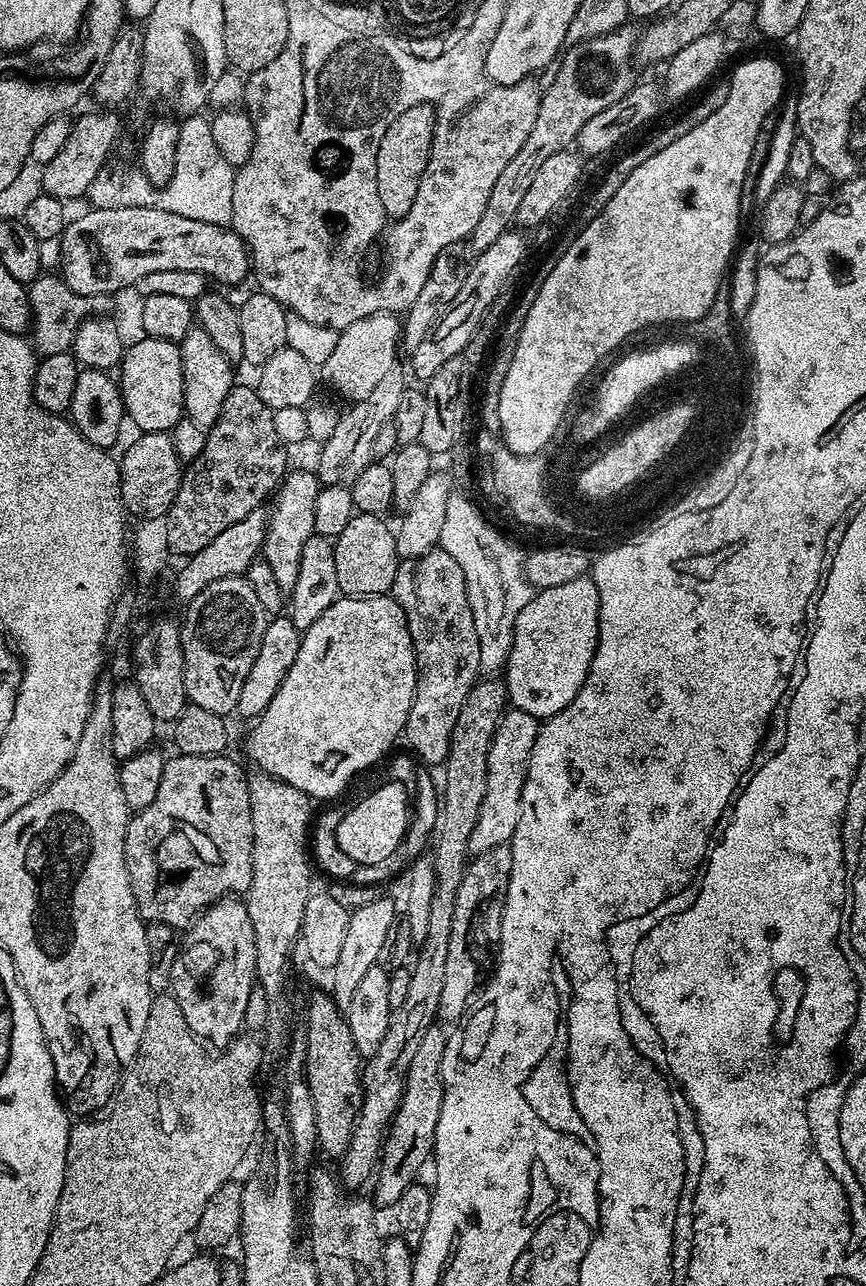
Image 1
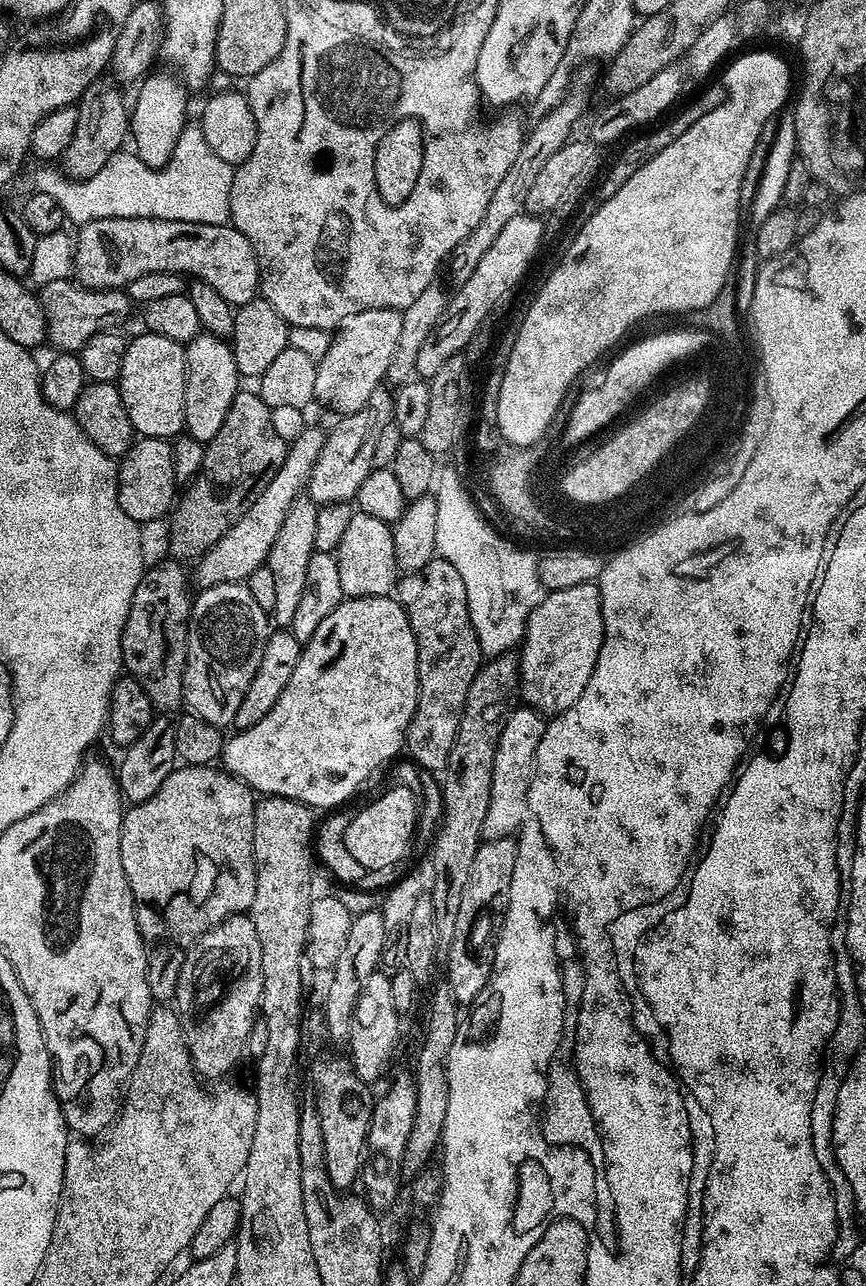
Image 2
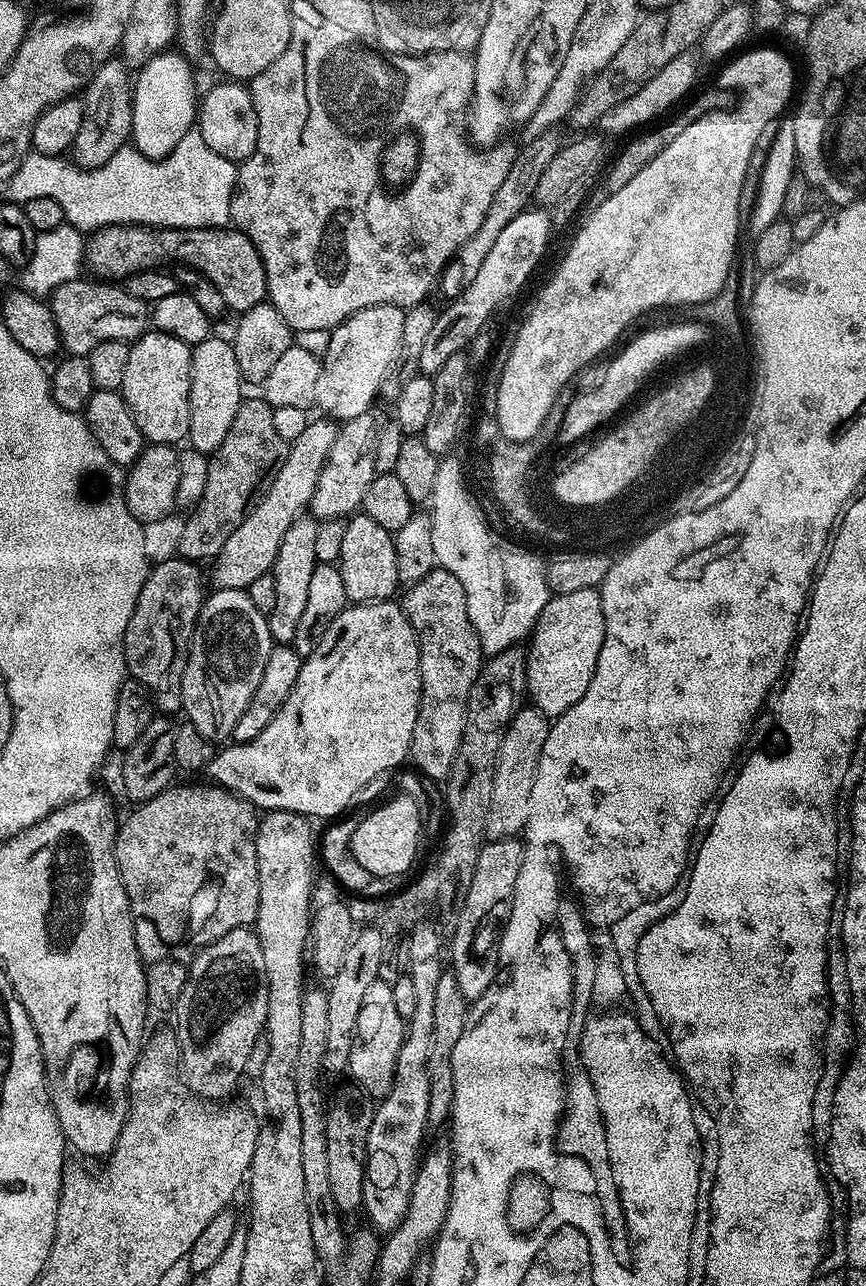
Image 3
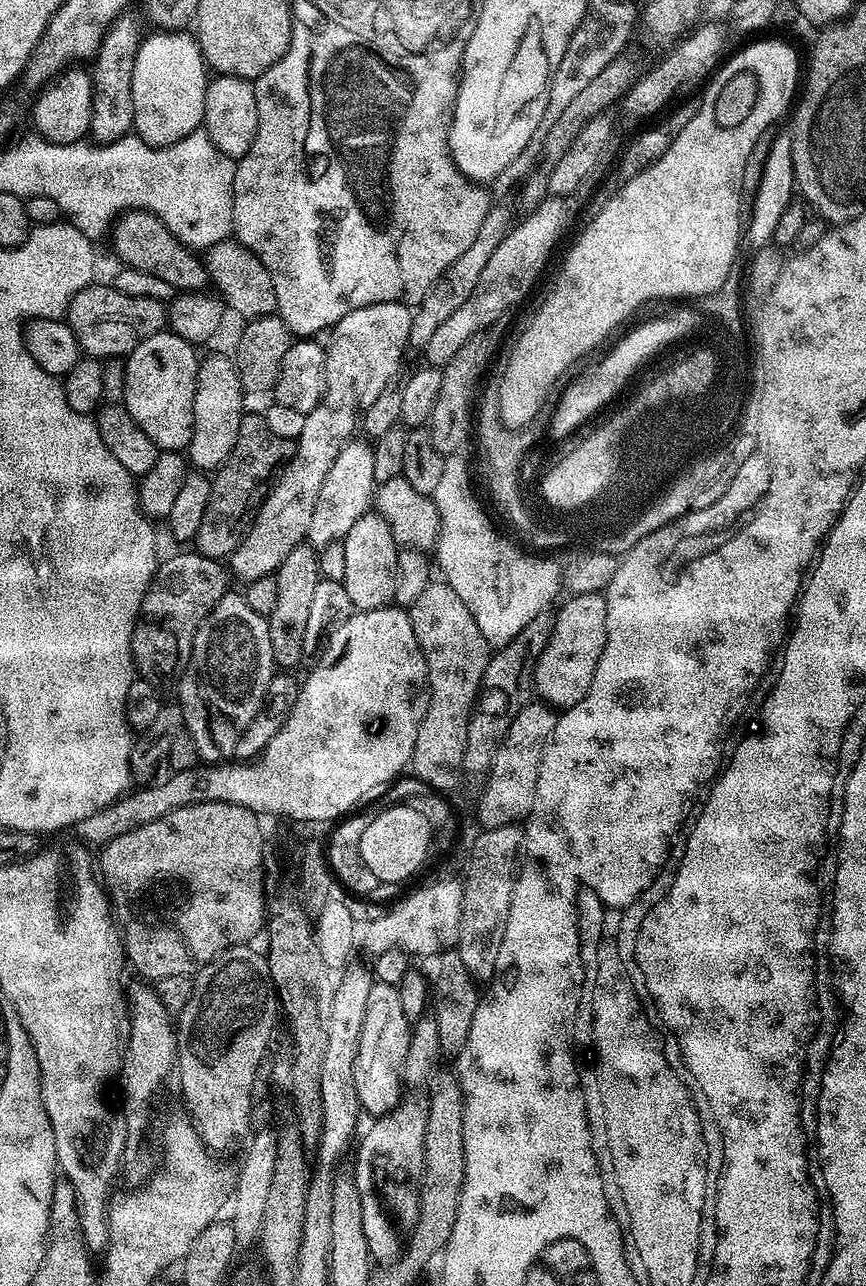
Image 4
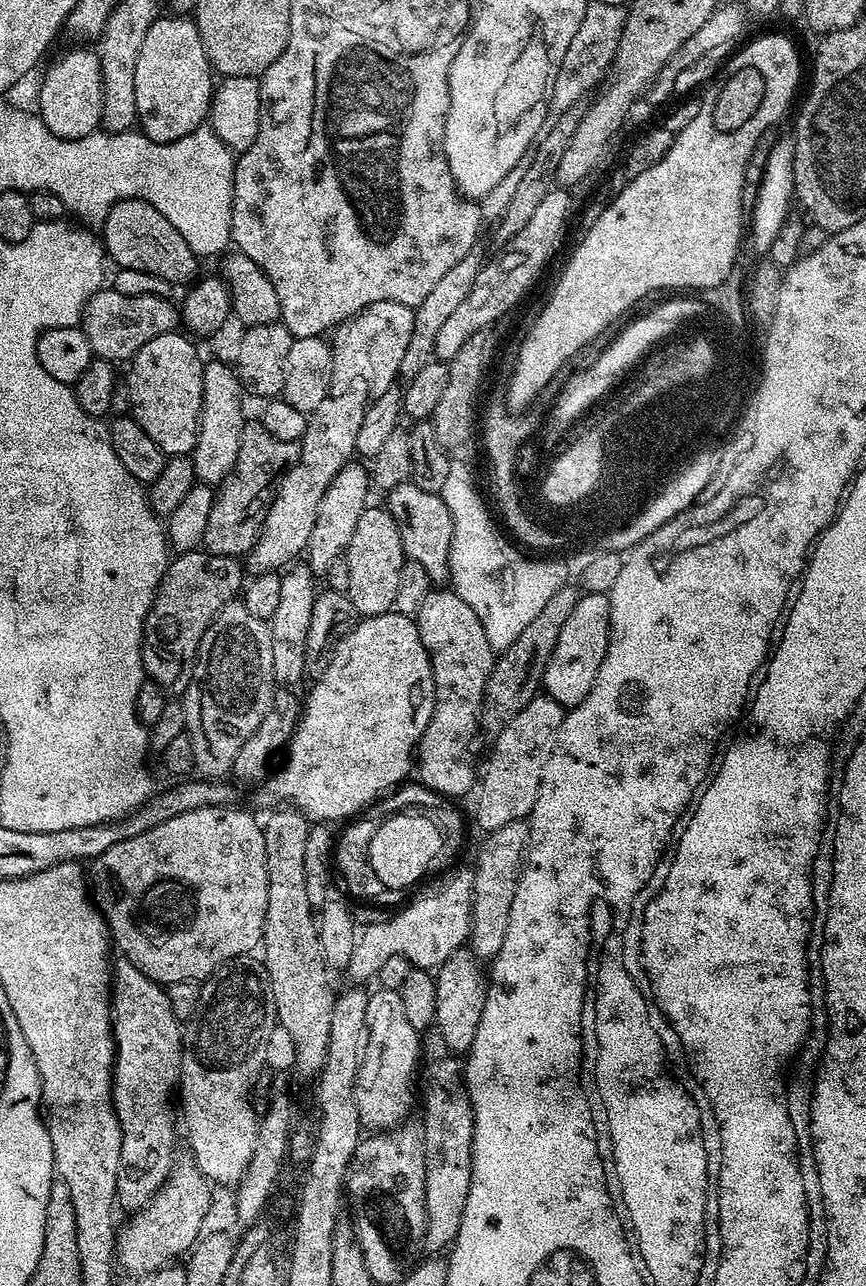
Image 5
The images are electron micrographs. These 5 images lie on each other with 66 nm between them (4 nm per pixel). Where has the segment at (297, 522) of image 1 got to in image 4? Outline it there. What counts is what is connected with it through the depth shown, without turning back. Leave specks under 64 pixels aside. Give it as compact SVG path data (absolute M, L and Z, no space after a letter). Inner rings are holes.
M307 542L296 544L294 550L290 550L290 554L286 554L286 562L282 562L282 566L274 575L278 582L278 603L274 606L274 614L266 617L268 629L270 630L270 650L272 651L273 661L281 669L292 670L295 669L295 664L299 665L304 658L302 638L306 638L306 625L308 615L310 614L310 605L312 604L318 582L322 579L320 574L320 558L317 549L313 548Z

